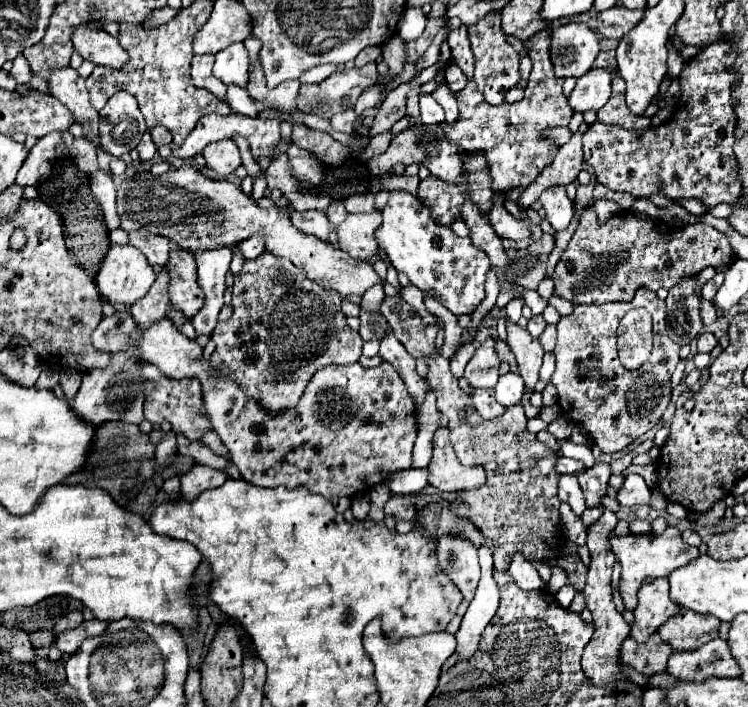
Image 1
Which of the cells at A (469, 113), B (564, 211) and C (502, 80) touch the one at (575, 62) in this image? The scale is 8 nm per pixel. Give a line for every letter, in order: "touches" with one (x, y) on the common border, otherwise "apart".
A: touches (550, 58)
B: apart
C: apart

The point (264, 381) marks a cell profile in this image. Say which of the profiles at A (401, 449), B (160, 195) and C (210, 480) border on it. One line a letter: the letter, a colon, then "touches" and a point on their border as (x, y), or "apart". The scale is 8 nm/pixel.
A: touches (256, 400)
B: touches (304, 273)
C: apart

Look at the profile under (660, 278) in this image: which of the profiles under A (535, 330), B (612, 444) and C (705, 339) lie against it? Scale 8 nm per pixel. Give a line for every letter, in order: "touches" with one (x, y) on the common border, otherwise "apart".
A: apart
B: touches (617, 300)
C: apart

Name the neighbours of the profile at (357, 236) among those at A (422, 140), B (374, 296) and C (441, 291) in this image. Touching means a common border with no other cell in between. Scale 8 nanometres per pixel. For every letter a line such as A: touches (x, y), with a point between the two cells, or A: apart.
A: apart
B: apart
C: touches (375, 230)

